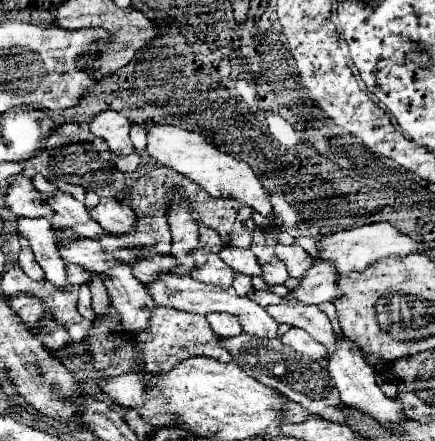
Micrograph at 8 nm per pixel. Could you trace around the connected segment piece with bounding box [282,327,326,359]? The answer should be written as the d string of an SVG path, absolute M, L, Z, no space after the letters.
M292 327L284 337L282 337L282 343L292 347L294 351L310 357L310 359L322 359L326 355L326 349L314 341L306 331L298 329L298 327Z

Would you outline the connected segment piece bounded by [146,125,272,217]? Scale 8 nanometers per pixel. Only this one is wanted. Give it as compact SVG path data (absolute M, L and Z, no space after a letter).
M152 125L148 129L148 147L146 153L156 159L158 163L186 175L194 183L198 183L204 191L208 191L214 197L228 197L228 199L238 199L240 203L246 203L252 211L262 213L268 217L272 213L272 203L270 203L270 193L262 187L258 175L252 171L252 167L244 161L234 159L228 153L218 151L214 145L210 145L202 135L184 131L182 127L176 125Z

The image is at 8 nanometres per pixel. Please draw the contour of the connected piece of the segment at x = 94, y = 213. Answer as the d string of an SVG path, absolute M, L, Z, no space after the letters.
M104 197L98 201L96 207L88 209L88 211L90 211L90 217L94 221L98 221L102 225L102 229L112 235L124 235L136 223L136 215L130 209L130 205L126 205L118 197Z

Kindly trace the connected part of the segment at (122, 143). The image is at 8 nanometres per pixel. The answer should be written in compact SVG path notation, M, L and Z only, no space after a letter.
M106 109L94 117L90 123L90 131L94 137L106 141L108 149L116 155L130 155L134 153L130 141L130 121L112 109Z

